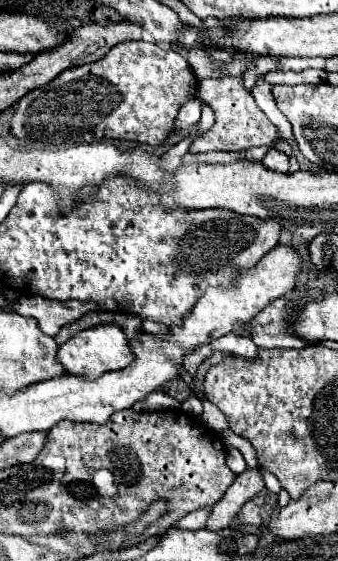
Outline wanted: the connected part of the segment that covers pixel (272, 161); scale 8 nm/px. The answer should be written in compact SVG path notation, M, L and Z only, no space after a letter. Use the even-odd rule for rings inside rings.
M270 149L270 151L266 153L266 157L262 159L262 163L264 163L266 169L276 171L276 173L288 173L288 169L290 169L288 157L286 157L284 153L276 151L276 149Z

